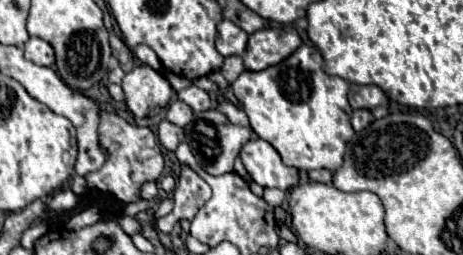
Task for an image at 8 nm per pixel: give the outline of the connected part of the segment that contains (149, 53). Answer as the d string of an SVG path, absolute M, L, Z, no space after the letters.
M141 44L134 50L136 57L143 63L151 66L157 72L163 74L163 66L157 57L156 53L147 45Z

